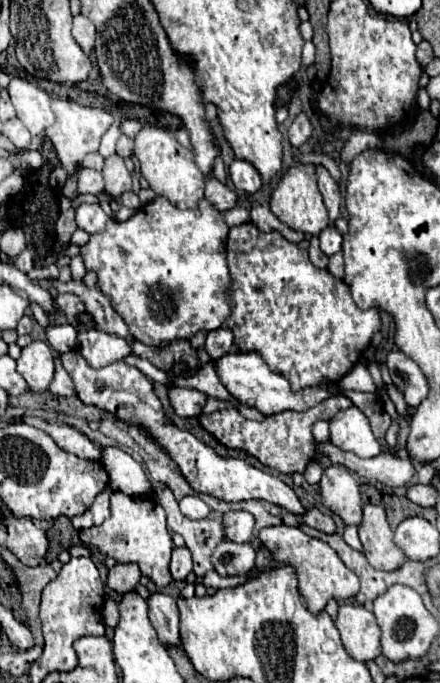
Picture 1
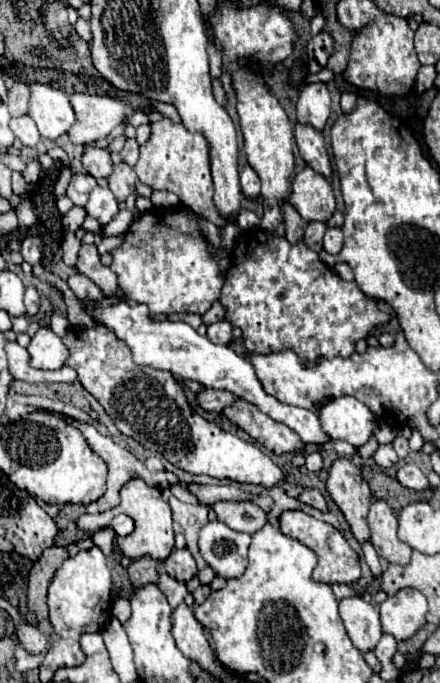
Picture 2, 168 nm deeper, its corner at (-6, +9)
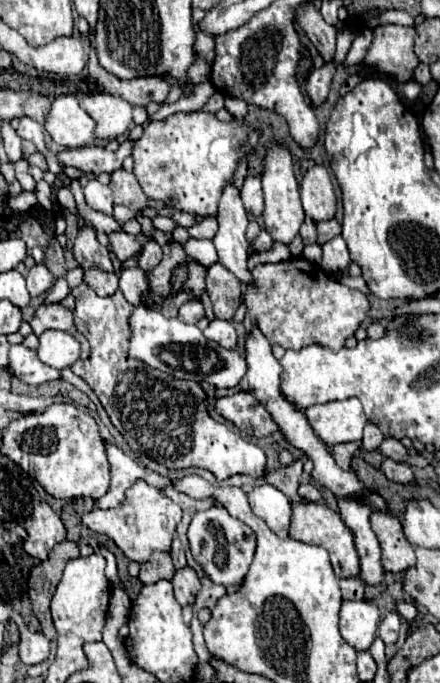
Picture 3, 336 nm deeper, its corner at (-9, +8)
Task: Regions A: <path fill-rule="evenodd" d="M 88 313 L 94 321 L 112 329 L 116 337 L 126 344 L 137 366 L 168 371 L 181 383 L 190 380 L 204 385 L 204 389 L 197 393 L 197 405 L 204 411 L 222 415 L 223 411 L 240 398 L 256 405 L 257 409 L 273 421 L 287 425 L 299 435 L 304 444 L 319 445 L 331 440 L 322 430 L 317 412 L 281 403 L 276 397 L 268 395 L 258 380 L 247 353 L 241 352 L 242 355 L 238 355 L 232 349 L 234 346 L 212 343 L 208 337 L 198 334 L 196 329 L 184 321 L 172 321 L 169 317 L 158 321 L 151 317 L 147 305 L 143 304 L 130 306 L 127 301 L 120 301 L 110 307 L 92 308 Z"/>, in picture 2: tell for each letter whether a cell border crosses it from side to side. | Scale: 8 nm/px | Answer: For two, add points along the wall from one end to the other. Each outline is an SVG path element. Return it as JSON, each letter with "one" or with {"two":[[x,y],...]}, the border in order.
{"A":{"two":[[204,388],[213,387],[227,390],[239,397]]}}

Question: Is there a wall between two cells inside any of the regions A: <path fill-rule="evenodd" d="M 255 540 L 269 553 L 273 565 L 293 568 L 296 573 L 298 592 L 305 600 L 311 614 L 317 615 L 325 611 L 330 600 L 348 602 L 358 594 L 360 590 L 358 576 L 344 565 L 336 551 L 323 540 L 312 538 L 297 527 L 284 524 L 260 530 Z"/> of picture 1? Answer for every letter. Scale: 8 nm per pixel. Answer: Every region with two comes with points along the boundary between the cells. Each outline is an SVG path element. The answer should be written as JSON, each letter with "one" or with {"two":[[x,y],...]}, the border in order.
{"A":"one"}

